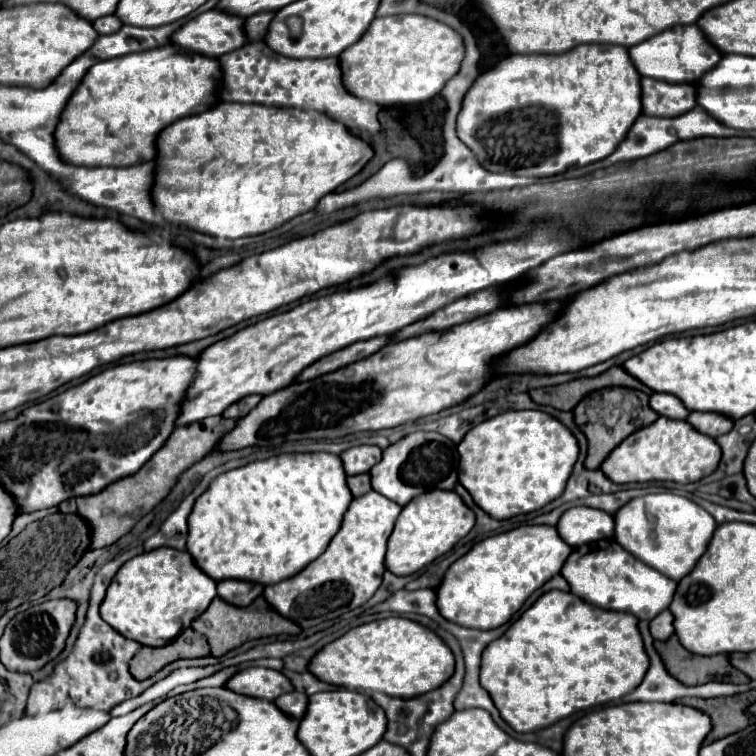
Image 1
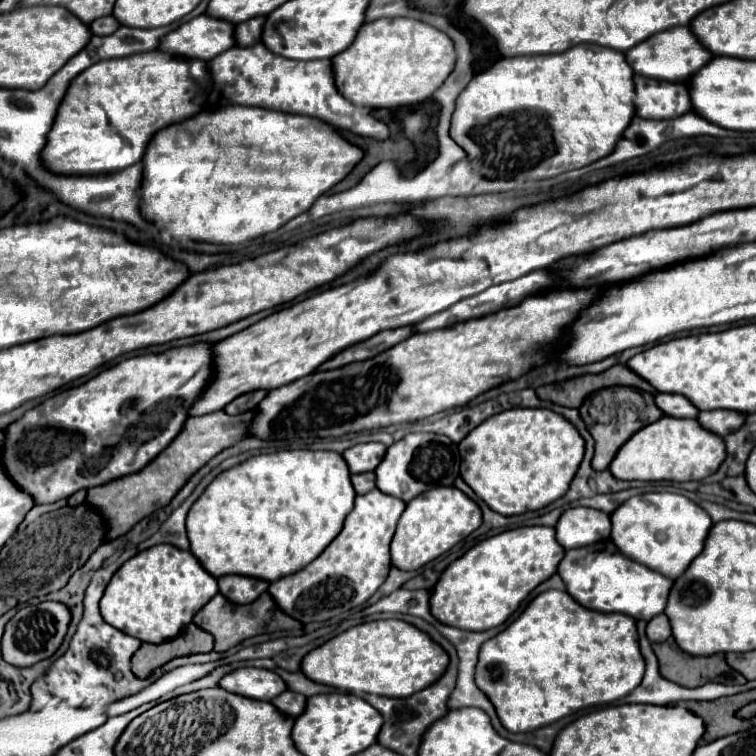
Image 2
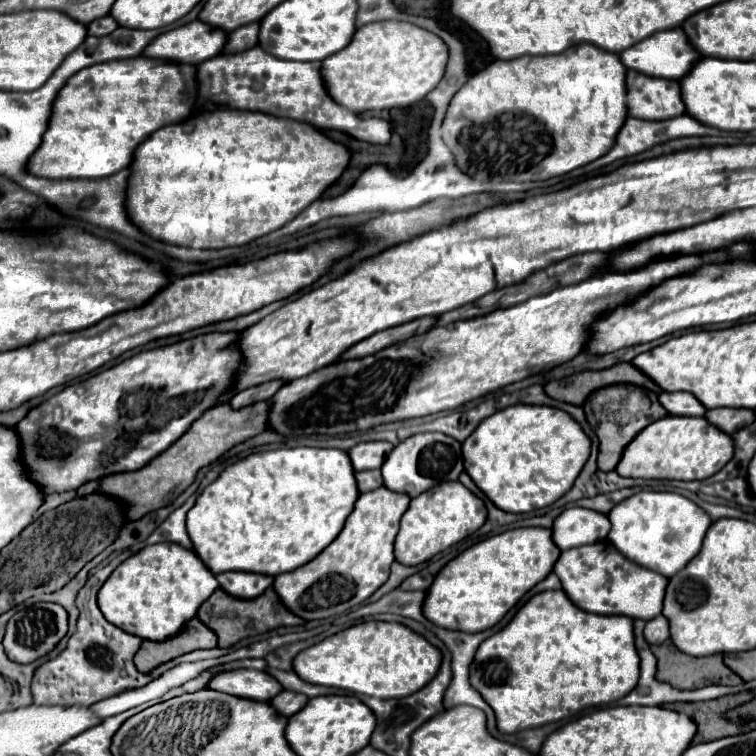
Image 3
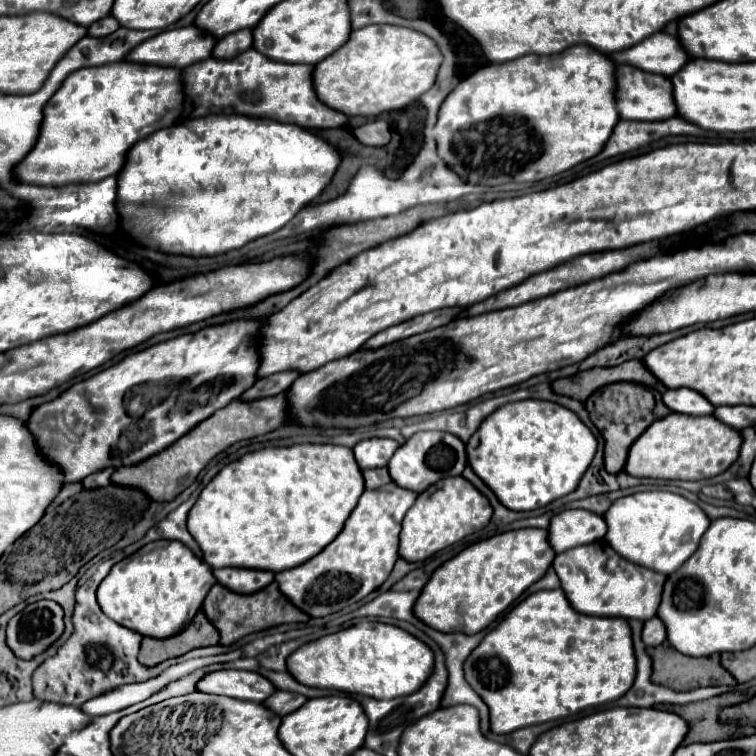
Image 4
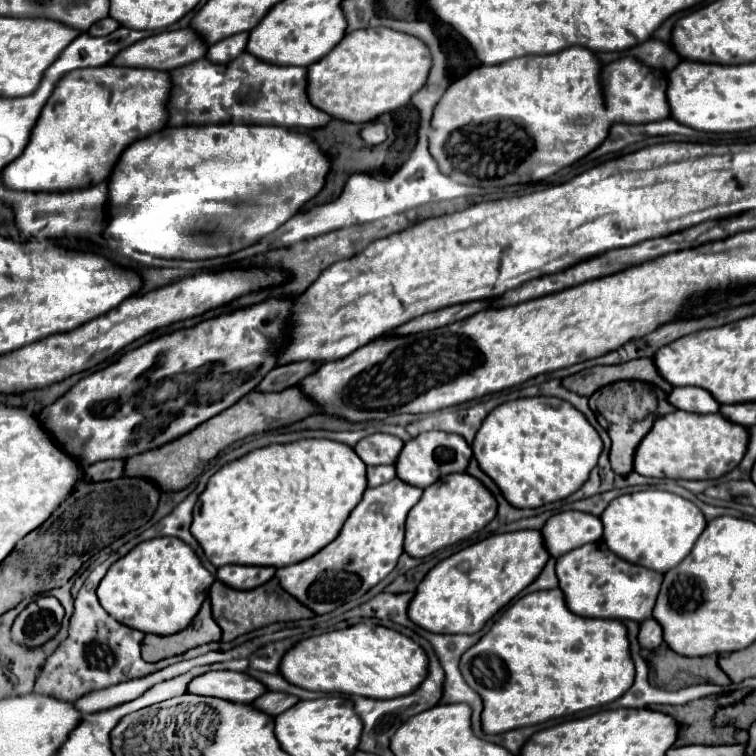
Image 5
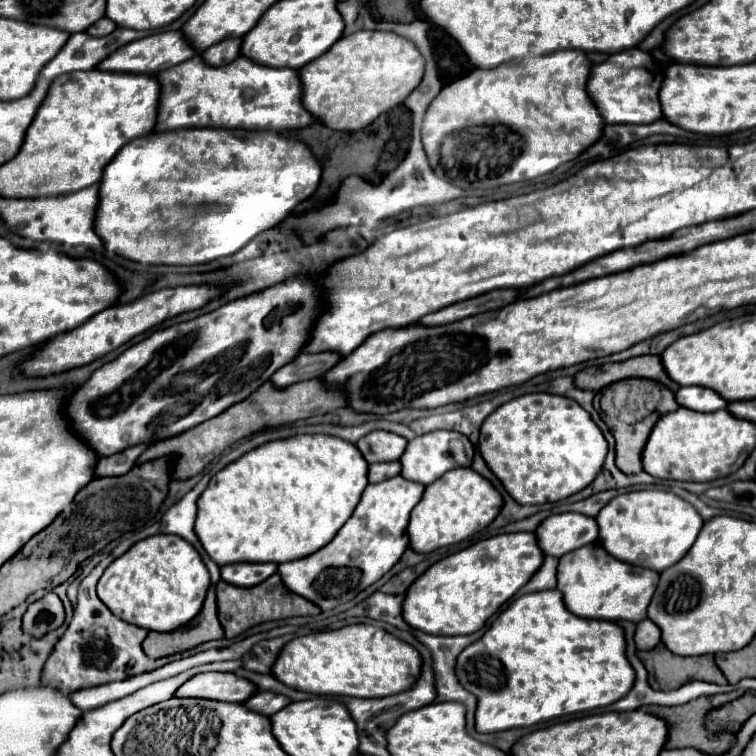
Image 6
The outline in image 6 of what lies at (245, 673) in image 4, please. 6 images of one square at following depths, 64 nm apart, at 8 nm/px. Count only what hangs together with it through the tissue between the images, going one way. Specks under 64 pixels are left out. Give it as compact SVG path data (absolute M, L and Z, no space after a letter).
M228 672L196 674L180 686L180 698L210 698L220 702L246 702L258 692L256 684Z

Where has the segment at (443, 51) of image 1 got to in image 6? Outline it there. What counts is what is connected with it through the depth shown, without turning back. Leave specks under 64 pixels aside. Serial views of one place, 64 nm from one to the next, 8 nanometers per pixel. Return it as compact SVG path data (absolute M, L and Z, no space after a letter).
M360 30L342 36L326 54L300 68L304 86L302 102L322 124L334 130L360 130L372 124L382 112L400 106L422 82L424 56L404 36L384 30Z

